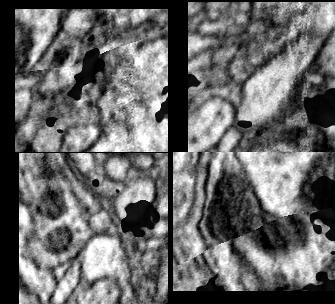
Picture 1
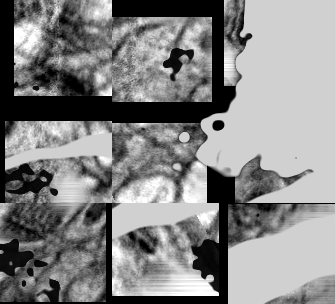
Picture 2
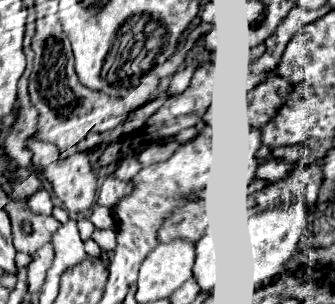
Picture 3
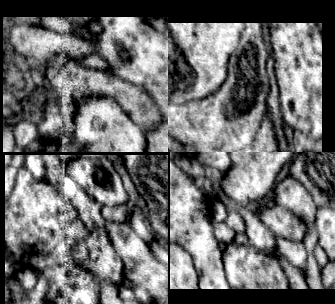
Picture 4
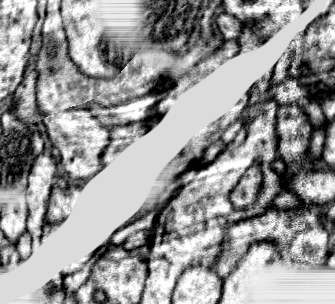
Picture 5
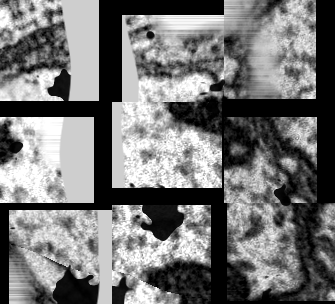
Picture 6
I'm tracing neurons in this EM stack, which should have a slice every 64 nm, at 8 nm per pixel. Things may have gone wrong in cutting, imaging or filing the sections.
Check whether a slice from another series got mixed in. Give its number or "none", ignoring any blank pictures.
6

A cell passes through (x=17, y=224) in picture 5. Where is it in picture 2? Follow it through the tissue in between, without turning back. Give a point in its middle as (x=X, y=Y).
(x=116, y=257)

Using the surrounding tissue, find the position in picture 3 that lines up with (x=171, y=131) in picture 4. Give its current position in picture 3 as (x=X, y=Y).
(x=139, y=98)

